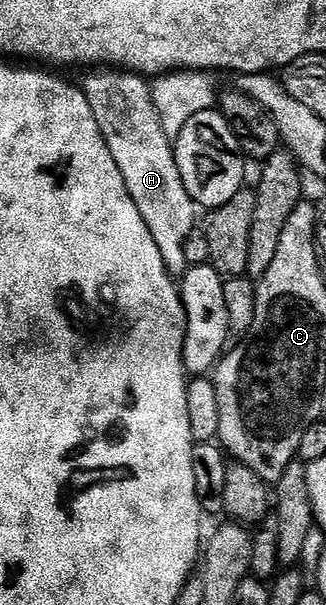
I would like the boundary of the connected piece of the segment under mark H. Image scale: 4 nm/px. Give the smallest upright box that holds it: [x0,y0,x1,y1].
[80,67,200,275]

